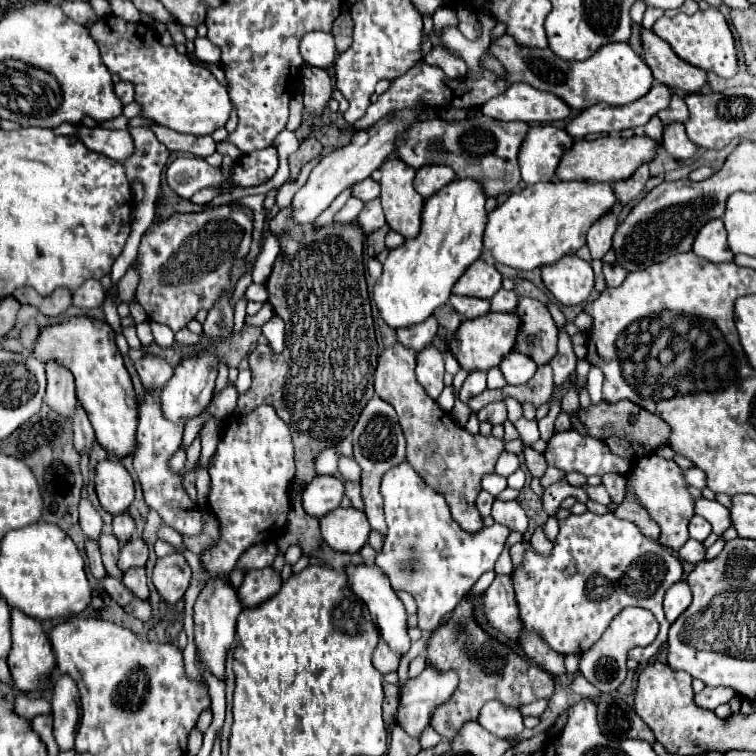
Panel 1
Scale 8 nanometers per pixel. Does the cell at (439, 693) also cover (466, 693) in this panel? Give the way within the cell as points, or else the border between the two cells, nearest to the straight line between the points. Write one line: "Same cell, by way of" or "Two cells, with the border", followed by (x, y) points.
Two cells, with the border (435, 712), (441, 706), (443, 706), (443, 704), (449, 703), (449, 700), (452, 700), (453, 694), (457, 691), (459, 685), (459, 679), (457, 674)

